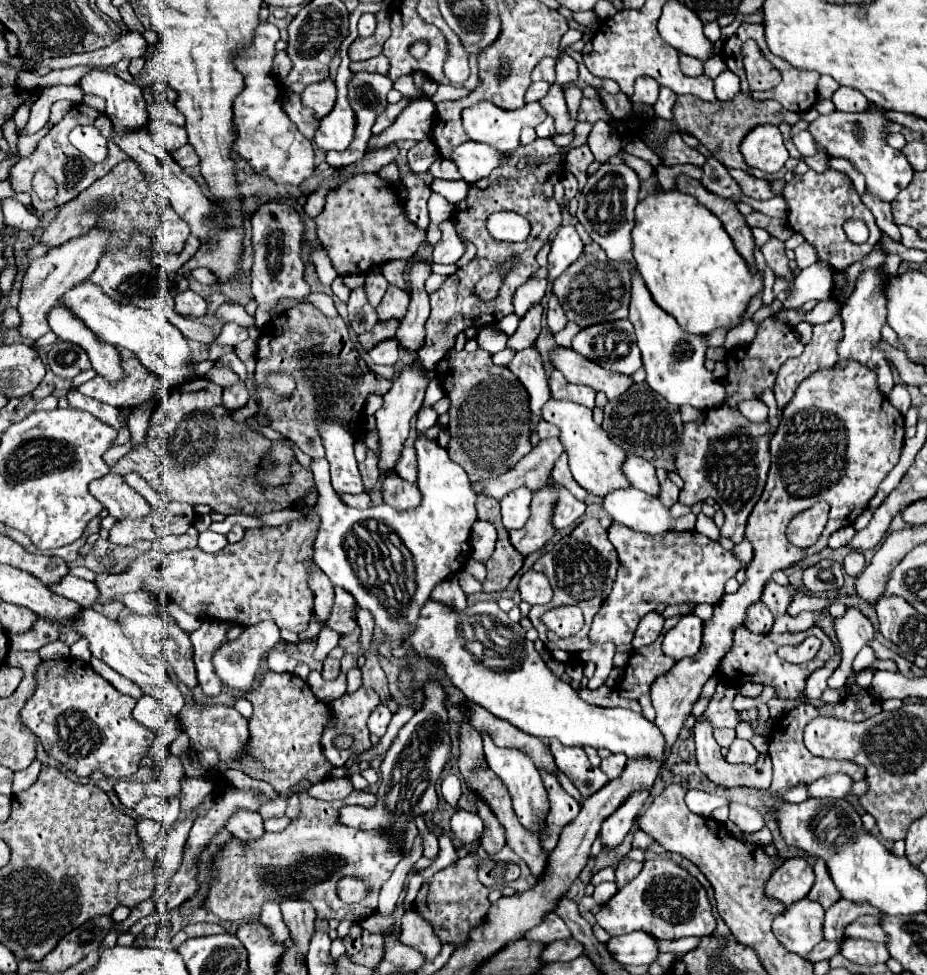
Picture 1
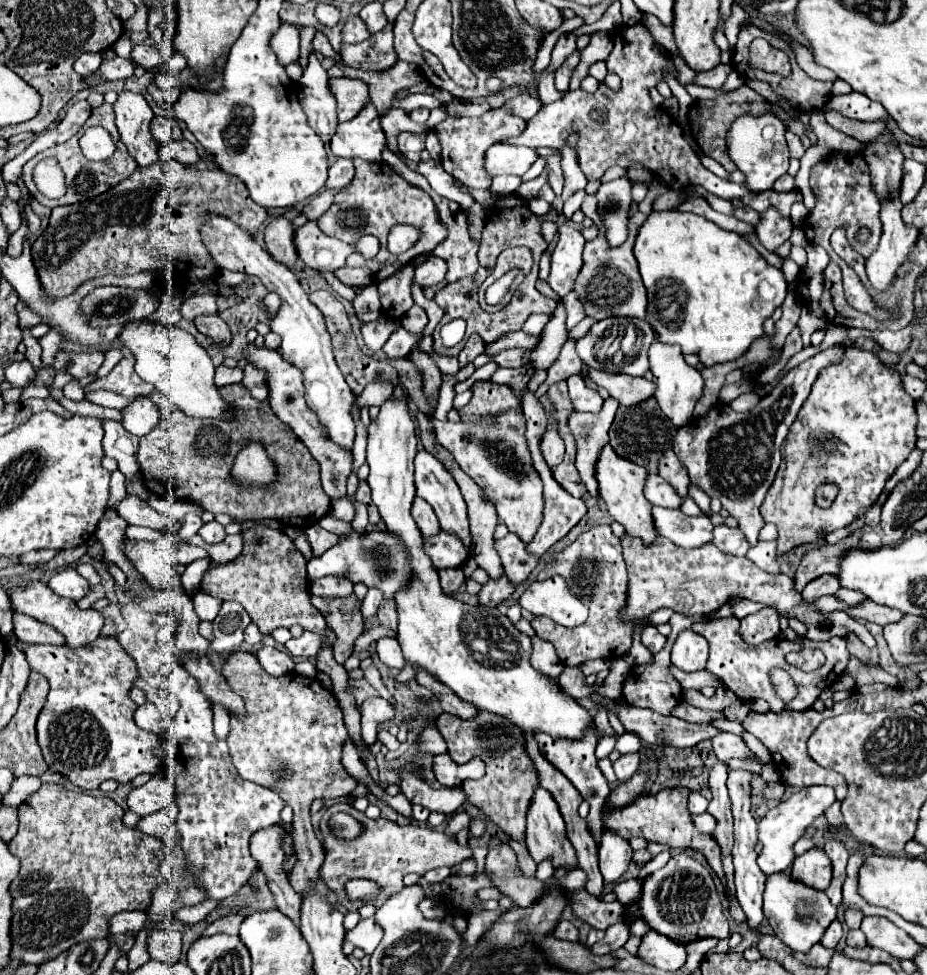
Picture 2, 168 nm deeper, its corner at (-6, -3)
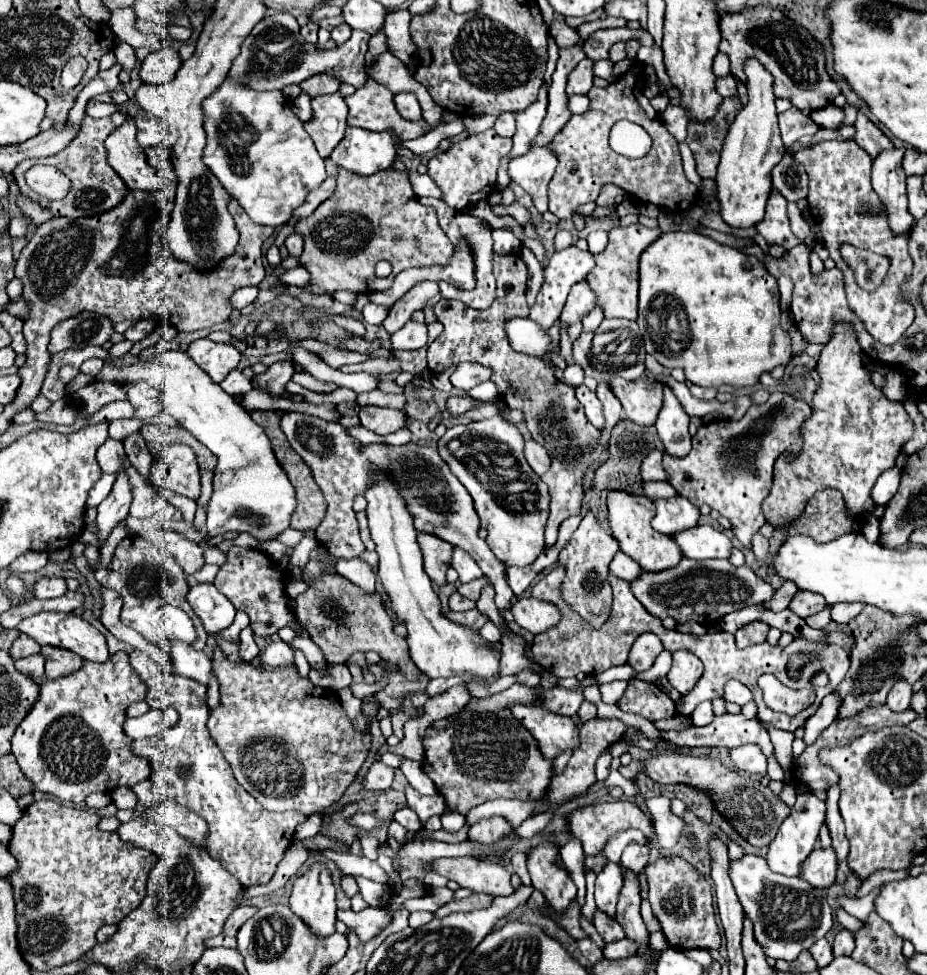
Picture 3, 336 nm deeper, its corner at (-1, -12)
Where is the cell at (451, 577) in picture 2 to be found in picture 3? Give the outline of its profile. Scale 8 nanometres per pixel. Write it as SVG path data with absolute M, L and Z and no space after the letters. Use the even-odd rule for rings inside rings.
M419 534L417 542L419 542L419 548L421 548L423 560L425 560L425 572L427 572L427 576L435 584L439 584L439 586L447 584L445 572L451 566L453 546L449 542L445 542L445 540L439 540L433 534Z

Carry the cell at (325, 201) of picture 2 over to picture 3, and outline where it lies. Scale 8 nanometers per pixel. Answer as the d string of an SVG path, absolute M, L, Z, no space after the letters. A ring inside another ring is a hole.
M291 234L287 240L285 240L285 248L287 248L287 252L289 252L289 256L293 256L293 258L299 258L301 256L301 252L303 252L303 240L301 240L301 236L297 234Z

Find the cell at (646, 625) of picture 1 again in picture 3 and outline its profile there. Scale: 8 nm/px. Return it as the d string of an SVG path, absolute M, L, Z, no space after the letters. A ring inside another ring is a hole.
M641 634L629 654L629 666L637 672L645 672L653 666L655 658L663 652L663 644L657 634Z

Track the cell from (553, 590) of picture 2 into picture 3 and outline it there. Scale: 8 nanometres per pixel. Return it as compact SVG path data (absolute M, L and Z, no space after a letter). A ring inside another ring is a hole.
M517 598L511 606L511 612L515 622L531 634L541 634L561 620L561 614L557 608L553 608L553 604L535 598Z

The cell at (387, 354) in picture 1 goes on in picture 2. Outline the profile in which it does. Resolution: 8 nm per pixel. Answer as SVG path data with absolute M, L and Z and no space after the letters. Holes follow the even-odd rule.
M398 327L398 331L394 331L394 335L390 335L390 339L384 345L384 353L388 359L402 359L408 355L408 351L412 349L412 345L416 343L416 339L402 327Z

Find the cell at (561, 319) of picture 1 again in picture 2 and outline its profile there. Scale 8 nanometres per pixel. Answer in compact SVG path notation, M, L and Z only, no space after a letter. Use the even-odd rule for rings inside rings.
M570 291L566 297L562 297L564 309L566 309L566 329L572 329L576 323L580 323L584 319L584 311L582 311L582 303L578 301L576 293Z

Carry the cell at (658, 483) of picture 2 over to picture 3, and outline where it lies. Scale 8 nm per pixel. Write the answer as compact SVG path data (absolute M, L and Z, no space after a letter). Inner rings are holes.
M675 496L669 500L657 500L655 508L657 508L657 514L651 524L657 532L667 534L667 536L695 528L701 516L699 508L689 504L689 500L681 496Z

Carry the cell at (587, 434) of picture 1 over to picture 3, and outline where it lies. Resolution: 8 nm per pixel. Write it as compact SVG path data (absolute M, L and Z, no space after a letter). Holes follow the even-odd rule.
M609 492L607 496L609 508L609 526L613 536L619 540L619 546L625 554L629 554L645 572L663 572L681 562L681 548L677 548L671 536L659 534L651 528L653 504L645 496L633 496L627 492Z

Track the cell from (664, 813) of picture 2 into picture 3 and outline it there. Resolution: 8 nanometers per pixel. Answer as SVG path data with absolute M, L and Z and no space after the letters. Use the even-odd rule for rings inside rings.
M613 800L613 802L601 802L601 804L591 804L585 808L577 808L571 814L567 814L567 822L569 822L569 832L573 838L577 838L583 844L583 852L585 856L595 856L603 850L605 842L609 836L629 830L629 828L637 828L641 830L645 836L651 834L653 826L649 822L649 818L637 808L637 804L633 802L623 802L623 800Z

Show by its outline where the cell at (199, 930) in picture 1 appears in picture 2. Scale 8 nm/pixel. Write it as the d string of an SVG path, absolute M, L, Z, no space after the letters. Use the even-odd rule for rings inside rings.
M226 915L226 917L220 917L214 923L210 923L202 935L214 935L214 933L238 935L238 929L240 929L242 919L244 919L242 915Z

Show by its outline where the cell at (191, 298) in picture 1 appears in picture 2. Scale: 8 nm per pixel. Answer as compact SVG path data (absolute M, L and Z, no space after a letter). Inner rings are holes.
M198 315L194 319L194 325L198 327L200 333L210 335L216 343L220 343L220 345L228 345L230 343L228 325L218 315Z

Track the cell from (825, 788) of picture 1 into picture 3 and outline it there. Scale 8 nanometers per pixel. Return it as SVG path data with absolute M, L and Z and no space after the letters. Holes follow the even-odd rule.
M813 792L799 794L795 806L791 808L789 818L785 818L785 822L779 826L779 832L769 846L769 852L767 852L769 868L777 874L783 874L783 876L799 876L801 874L801 864L811 854L823 820L825 820L825 802L819 800Z

